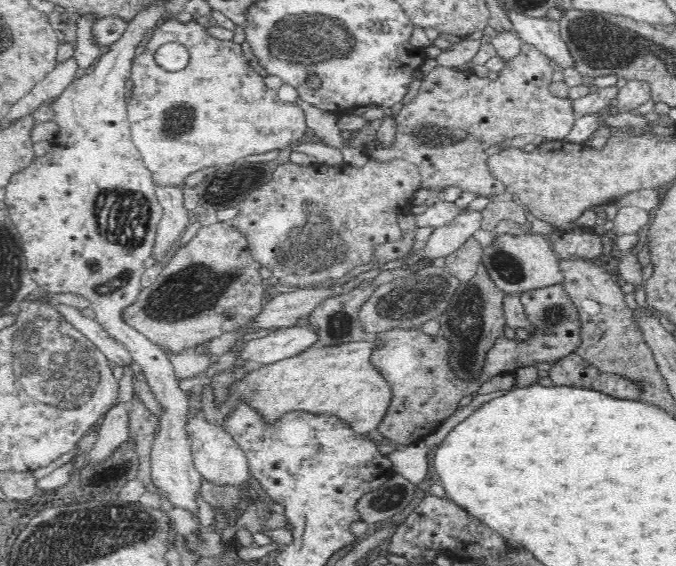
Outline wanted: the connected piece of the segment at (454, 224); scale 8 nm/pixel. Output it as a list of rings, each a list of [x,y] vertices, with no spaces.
[[[459,212],[448,224],[448,227],[441,227],[440,231],[430,232],[426,246],[411,256],[407,263],[416,261],[418,256],[429,256],[437,258],[448,256],[469,235],[480,228],[481,214],[476,212]]]

